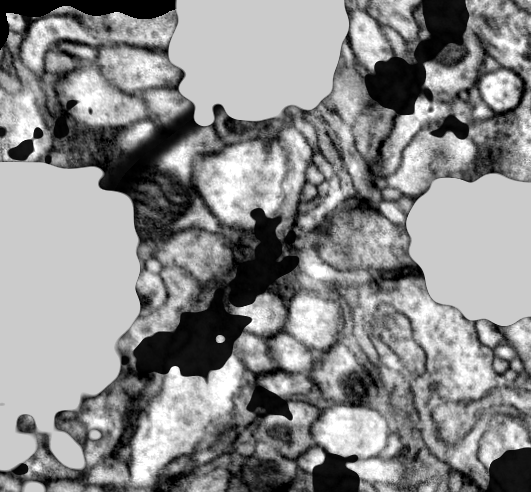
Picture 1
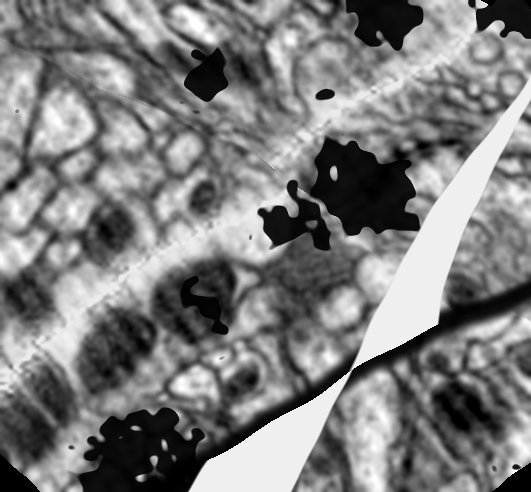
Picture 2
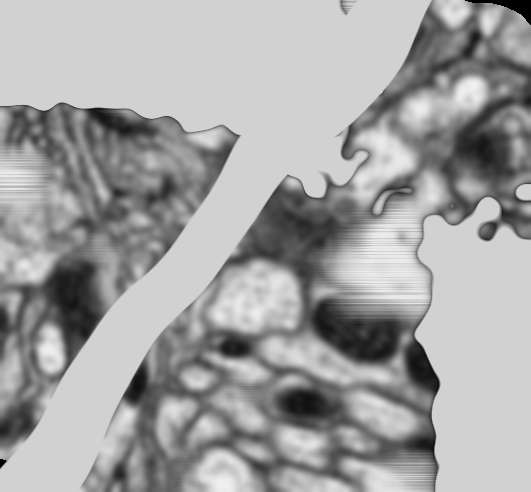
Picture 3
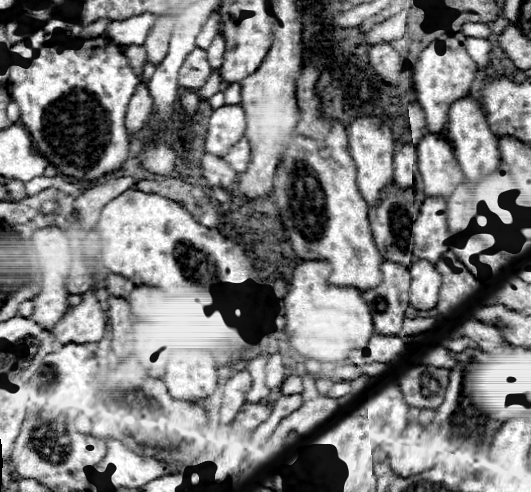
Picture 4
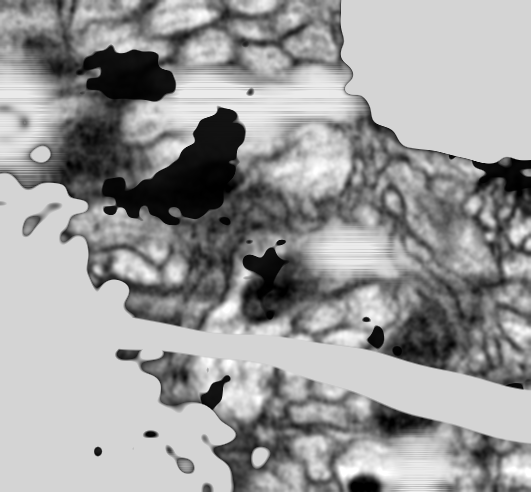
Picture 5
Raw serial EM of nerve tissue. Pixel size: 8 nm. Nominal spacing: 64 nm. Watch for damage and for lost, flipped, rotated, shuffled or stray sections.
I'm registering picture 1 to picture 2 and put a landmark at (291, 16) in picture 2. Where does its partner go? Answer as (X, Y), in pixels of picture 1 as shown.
(452, 97)

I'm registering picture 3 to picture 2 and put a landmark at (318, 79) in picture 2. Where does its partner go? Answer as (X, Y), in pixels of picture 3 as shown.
(48, 225)

